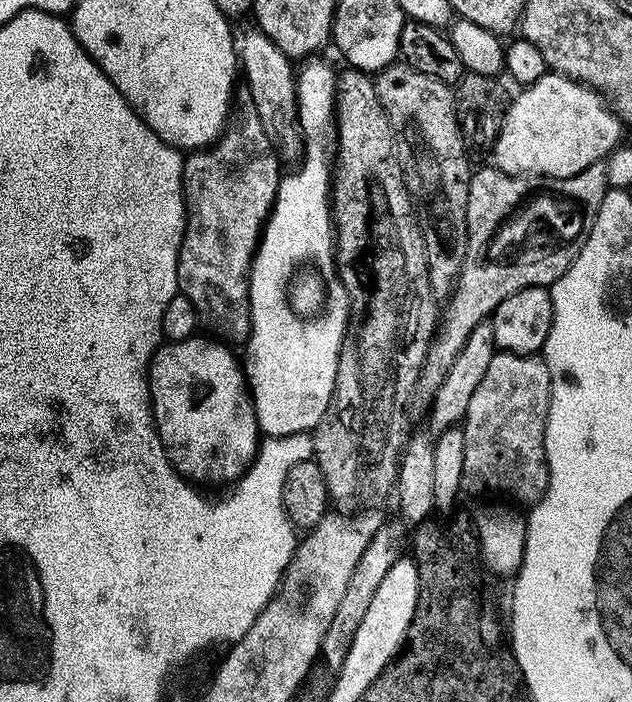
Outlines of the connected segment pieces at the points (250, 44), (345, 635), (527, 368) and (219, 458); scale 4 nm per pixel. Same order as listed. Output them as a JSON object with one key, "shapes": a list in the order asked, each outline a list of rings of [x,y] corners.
{"shapes":[[[[256,26],[250,27],[248,33],[238,40],[238,64],[242,76],[248,79],[248,88],[252,91],[251,107],[260,116],[264,129],[272,137],[273,145],[281,153],[299,153],[302,148],[302,136],[294,121],[297,119],[296,110],[296,75],[293,61],[289,60],[270,38]]],[[[381,523],[379,530],[372,535],[372,540],[366,546],[366,550],[362,550],[362,558],[358,558],[358,566],[354,566],[354,574],[350,574],[350,586],[346,586],[346,594],[343,595],[342,602],[338,604],[334,622],[330,622],[330,630],[326,630],[326,638],[320,647],[319,659],[332,668],[331,670],[339,670],[342,662],[346,662],[350,642],[370,606],[370,598],[374,598],[374,590],[378,590],[378,586],[382,586],[382,578],[386,578],[386,570],[390,570],[396,559],[401,557],[400,539],[403,536],[402,525]]],[[[496,351],[494,358],[490,358],[490,366],[486,369],[482,382],[478,382],[478,390],[474,390],[474,398],[470,398],[470,406],[466,406],[462,421],[466,438],[463,487],[467,491],[469,488],[472,492],[501,492],[502,495],[517,500],[512,501],[517,505],[525,506],[536,504],[543,498],[548,489],[548,459],[544,435],[551,401],[552,375],[543,355],[523,356],[517,352]]],[[[194,335],[189,340],[164,342],[156,349],[152,363],[148,366],[152,416],[156,419],[156,433],[170,462],[185,480],[200,486],[228,486],[239,480],[255,460],[262,443],[262,433],[256,421],[252,393],[248,390],[248,382],[244,379],[244,370],[237,353],[235,356],[227,343],[203,335]]]]}

